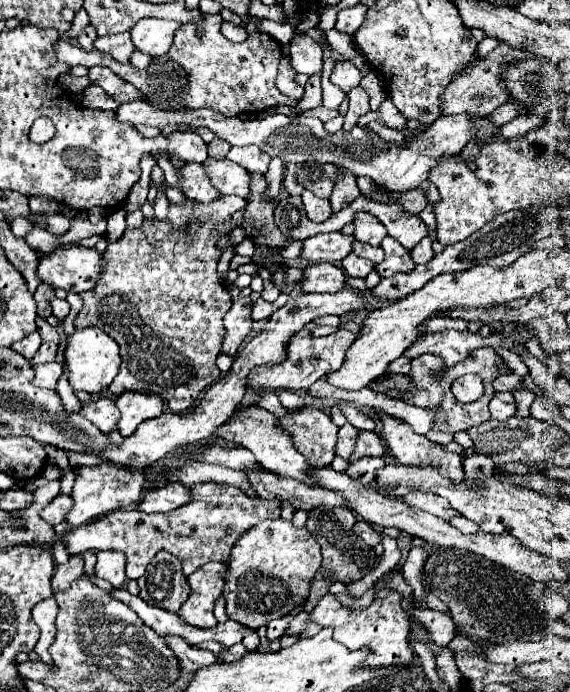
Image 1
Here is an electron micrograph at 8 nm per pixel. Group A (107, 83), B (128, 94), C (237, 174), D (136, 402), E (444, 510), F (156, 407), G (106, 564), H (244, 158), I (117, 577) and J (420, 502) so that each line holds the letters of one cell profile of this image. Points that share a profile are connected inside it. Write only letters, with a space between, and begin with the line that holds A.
A B
C
D F
E J
G I
H

